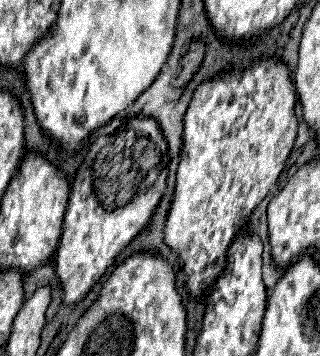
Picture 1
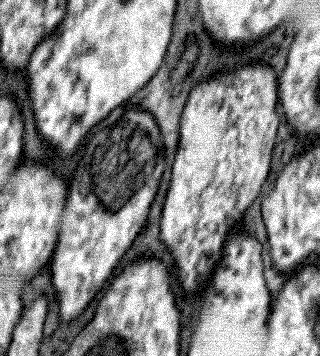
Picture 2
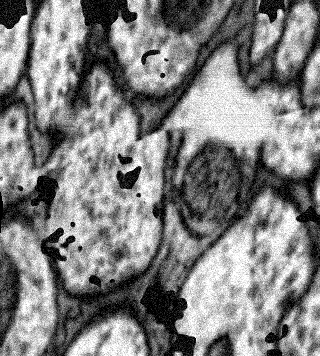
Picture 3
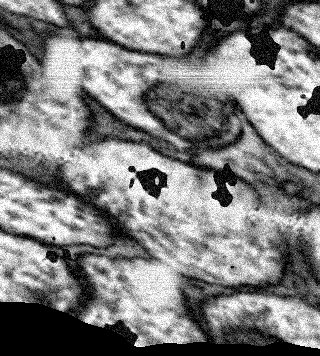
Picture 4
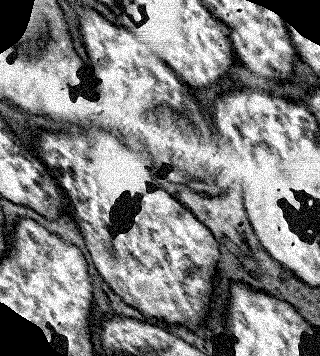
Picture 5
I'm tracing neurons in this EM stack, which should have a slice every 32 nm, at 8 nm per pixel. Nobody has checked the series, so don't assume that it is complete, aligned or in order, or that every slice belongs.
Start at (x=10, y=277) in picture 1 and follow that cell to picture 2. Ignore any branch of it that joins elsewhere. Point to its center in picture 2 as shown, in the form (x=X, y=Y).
(x=3, y=312)

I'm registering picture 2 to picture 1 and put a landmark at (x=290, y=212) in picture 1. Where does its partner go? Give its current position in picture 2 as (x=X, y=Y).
(x=285, y=215)

